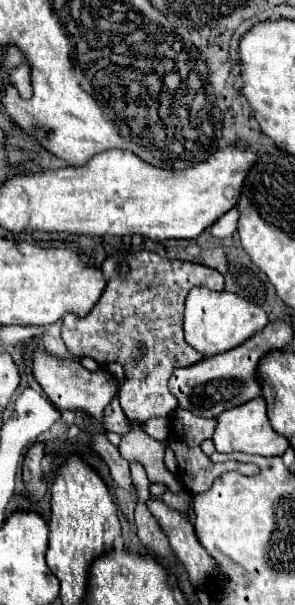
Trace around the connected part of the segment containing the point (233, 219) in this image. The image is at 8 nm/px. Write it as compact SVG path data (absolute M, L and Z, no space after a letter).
M228 210L226 214L222 214L222 218L218 218L206 232L210 232L216 238L228 238L236 232L236 222L238 222L238 210Z

